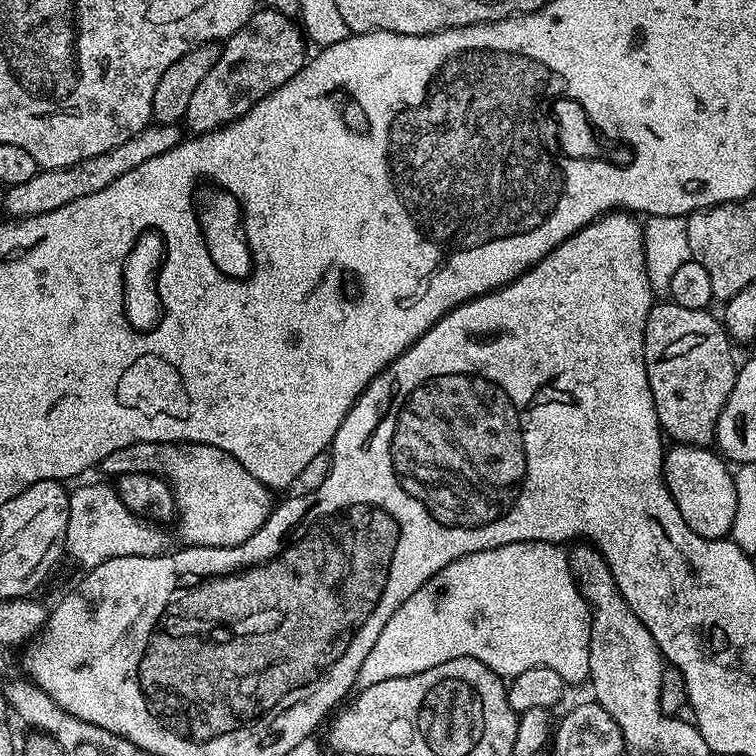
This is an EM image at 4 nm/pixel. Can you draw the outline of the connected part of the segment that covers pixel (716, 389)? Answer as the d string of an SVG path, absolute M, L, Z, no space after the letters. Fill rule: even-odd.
M653 303L644 331L646 374L650 390L654 394L654 406L660 426L663 435L673 436L671 439L677 443L708 446L715 441L716 423L722 414L722 406L726 406L726 398L730 398L730 390L734 390L738 371L738 360L732 357L734 344L723 323L717 317L715 320L710 314L711 311L703 308L686 310L686 306L663 303Z

